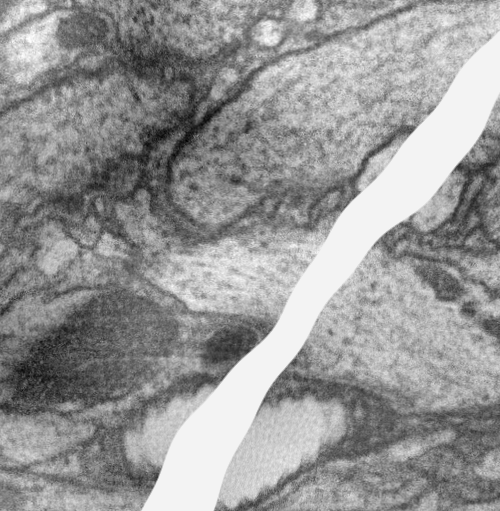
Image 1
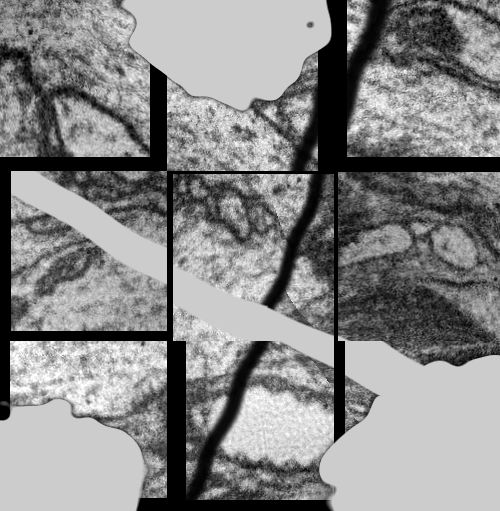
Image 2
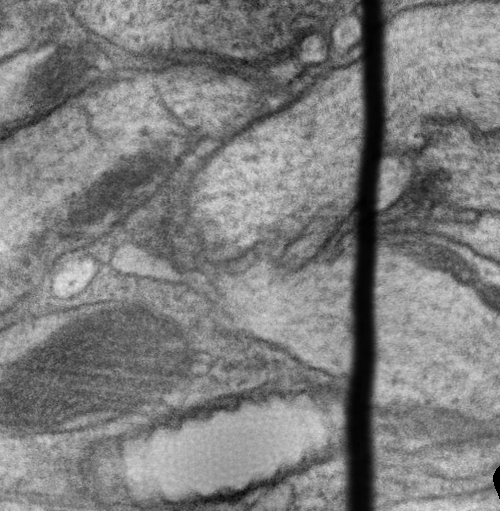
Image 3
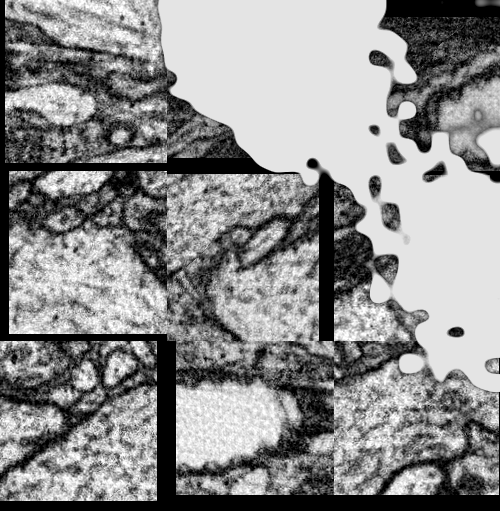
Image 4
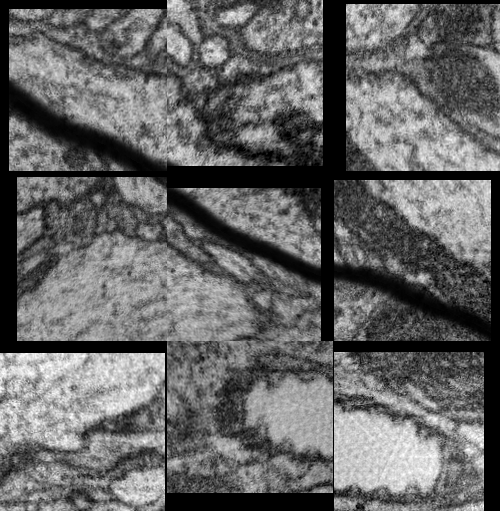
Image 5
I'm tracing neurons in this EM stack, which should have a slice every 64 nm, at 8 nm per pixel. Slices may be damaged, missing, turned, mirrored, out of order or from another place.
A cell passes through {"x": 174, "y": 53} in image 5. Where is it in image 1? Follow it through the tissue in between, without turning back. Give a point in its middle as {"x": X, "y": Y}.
{"x": 305, "y": 8}

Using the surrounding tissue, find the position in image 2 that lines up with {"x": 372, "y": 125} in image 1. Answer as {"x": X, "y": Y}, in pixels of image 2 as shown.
{"x": 118, "y": 87}

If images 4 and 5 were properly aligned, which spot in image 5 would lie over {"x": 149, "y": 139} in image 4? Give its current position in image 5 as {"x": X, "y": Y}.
{"x": 50, "y": 504}

